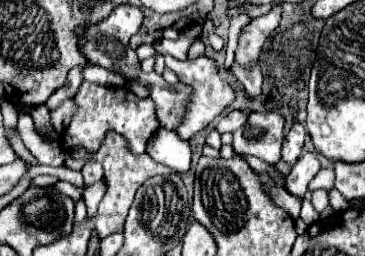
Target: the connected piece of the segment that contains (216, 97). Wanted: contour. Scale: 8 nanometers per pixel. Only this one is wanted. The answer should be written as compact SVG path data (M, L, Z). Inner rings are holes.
M165 56L165 66L171 68L177 74L181 84L191 86L191 90L193 90L190 102L185 110L185 114L183 114L183 120L173 130L173 132L177 132L177 136L181 136L181 140L189 140L197 132L207 128L235 100L235 90L231 88L231 84L225 78L221 78L215 60L211 60L207 56L199 56L199 58L193 58L193 60L185 60L185 62L175 60L173 56Z

